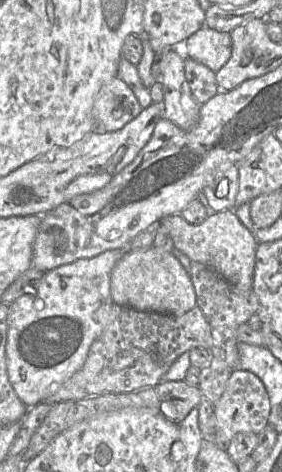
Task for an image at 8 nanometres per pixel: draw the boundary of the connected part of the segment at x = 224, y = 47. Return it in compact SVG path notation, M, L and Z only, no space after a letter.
M204 25L184 42L183 53L217 72L232 54L230 32L219 32Z

